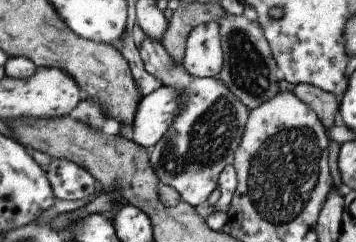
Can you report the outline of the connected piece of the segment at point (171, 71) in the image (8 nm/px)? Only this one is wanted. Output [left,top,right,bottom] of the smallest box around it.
[139,35,249,208]

